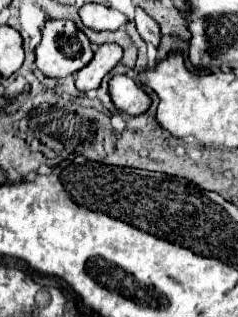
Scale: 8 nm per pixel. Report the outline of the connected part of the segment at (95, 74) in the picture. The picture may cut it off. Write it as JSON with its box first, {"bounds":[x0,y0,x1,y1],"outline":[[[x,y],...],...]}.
{"bounds":[73,43,123,93],"outline":[[[117,43],[99,45],[93,59],[73,75],[77,89],[83,93],[97,89],[101,85],[101,79],[119,63],[121,55],[123,55],[123,49]]]}

